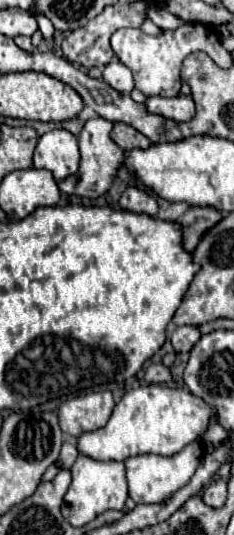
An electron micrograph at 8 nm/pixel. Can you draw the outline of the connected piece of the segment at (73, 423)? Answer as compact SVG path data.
M110 391L90 393L76 399L70 399L60 405L60 427L64 433L72 437L80 437L82 433L102 429L108 423L108 417L114 409L114 399Z

